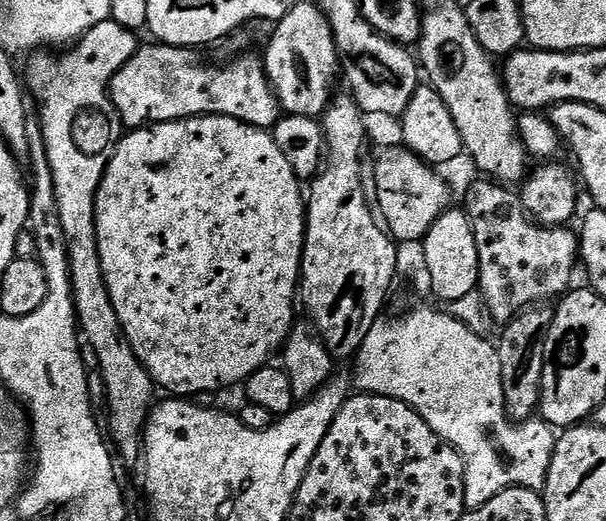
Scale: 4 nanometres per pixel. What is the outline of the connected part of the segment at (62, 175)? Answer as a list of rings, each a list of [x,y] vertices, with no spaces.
[[[108,20],[89,29],[80,40],[59,52],[62,53],[59,57],[53,57],[50,51],[35,52],[27,60],[31,61],[26,65],[26,73],[24,69],[25,84],[29,92],[30,89],[34,92],[42,108],[42,138],[52,167],[60,223],[64,223],[68,243],[70,278],[80,333],[88,349],[90,344],[102,368],[102,385],[110,400],[109,436],[112,441],[114,436],[113,444],[116,449],[118,444],[120,457],[122,452],[124,460],[134,462],[140,457],[140,438],[156,401],[156,386],[126,342],[116,307],[112,307],[112,299],[104,283],[96,235],[96,195],[108,163],[114,157],[114,149],[124,136],[124,126],[110,101],[108,86],[116,71],[120,71],[120,67],[124,67],[140,47],[138,39],[132,31]]]

